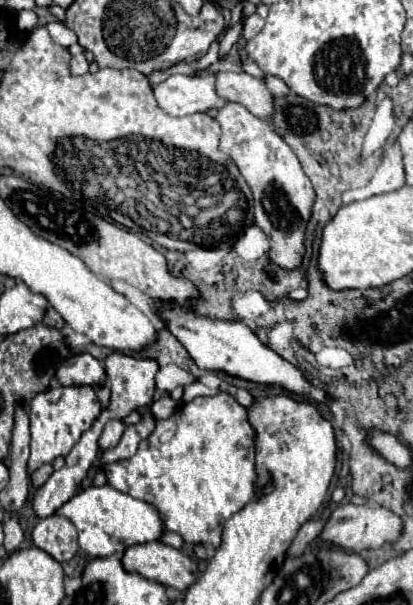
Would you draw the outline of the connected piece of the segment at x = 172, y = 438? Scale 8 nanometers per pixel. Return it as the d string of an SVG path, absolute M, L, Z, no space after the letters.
M228 393L196 397L194 401L184 403L168 419L156 421L154 431L140 441L138 451L132 459L104 467L108 485L154 505L164 521L164 527L178 533L184 543L210 543L218 549L226 519L230 519L236 511L240 511L260 495L270 493L274 487L272 481L264 487L258 485L258 471L254 465L254 429L250 427L246 413L248 411L238 405L238 401Z

